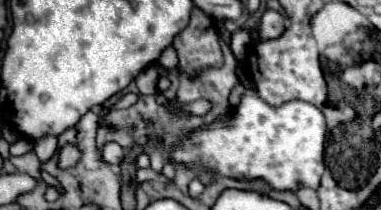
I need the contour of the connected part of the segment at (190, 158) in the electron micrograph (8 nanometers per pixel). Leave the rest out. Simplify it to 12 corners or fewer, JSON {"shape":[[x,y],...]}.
{"shape":[[245,93],[169,159],[275,189],[317,189],[323,113]]}

